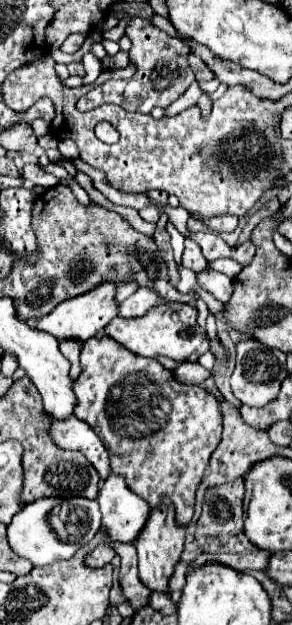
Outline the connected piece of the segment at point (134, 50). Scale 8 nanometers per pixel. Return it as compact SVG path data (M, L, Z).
M132 18L128 28L126 28L126 36L132 40L130 60L132 62L150 62L150 64L148 66L138 64L136 74L140 74L140 76L134 76L130 80L108 80L102 86L92 88L88 94L84 94L76 102L80 112L88 112L88 110L94 110L96 106L100 106L104 102L112 102L112 104L118 104L120 108L124 108L128 112L148 114L156 106L168 108L194 82L194 72L190 70L190 66L186 62L190 48L182 40L168 36L166 32L162 32L160 28L156 28L154 24L150 24L144 18Z

